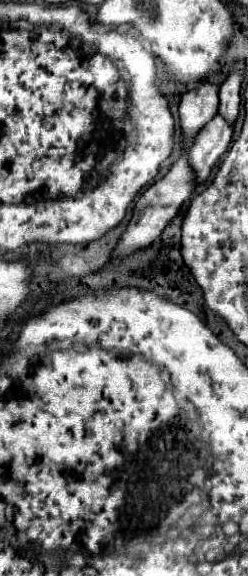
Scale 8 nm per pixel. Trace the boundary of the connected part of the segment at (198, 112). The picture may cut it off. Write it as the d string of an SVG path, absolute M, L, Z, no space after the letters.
M202 82L188 90L180 102L180 126L186 140L192 140L198 130L218 112L218 84Z

